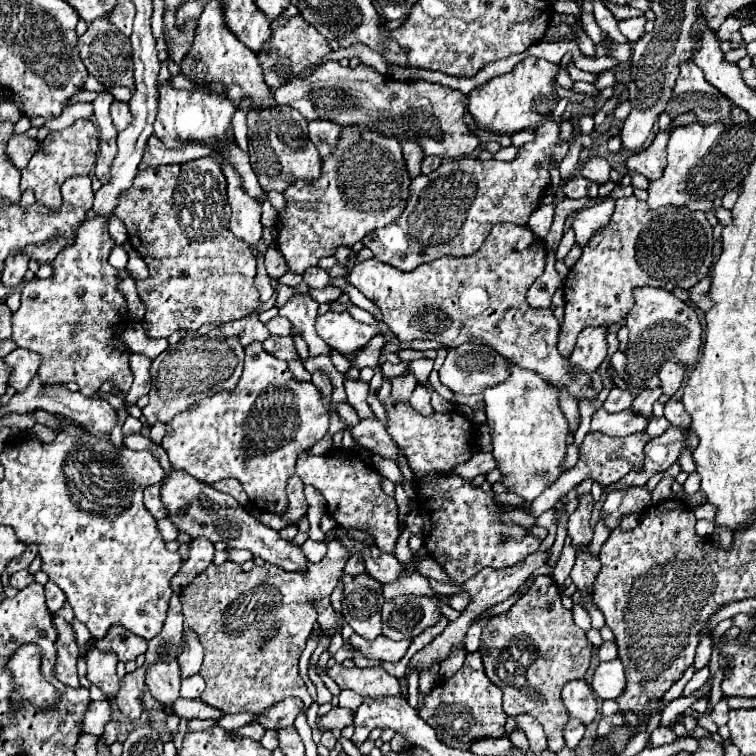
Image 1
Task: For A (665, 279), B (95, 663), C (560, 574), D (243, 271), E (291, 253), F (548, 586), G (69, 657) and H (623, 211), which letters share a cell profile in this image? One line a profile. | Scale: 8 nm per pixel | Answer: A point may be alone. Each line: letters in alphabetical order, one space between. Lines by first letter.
A H
B
C
D
E
F
G

